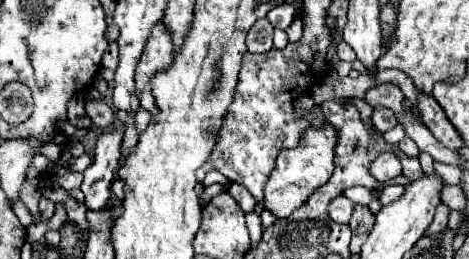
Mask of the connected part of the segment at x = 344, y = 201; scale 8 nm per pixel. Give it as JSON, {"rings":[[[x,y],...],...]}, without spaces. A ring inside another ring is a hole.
{"rings":[[[344,194],[336,196],[336,198],[330,202],[330,206],[328,206],[330,218],[332,218],[334,222],[340,222],[340,224],[348,224],[352,212],[354,212],[354,202],[352,202],[350,198],[346,198]]]}

